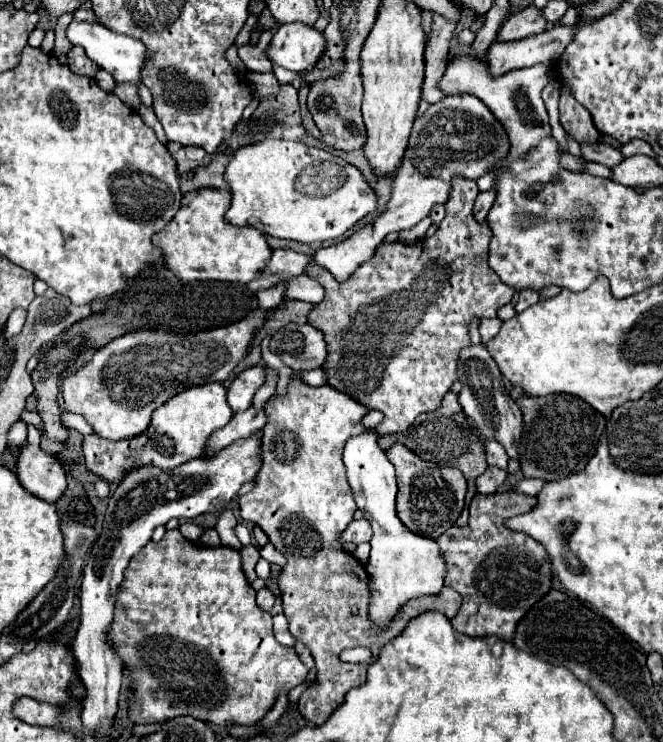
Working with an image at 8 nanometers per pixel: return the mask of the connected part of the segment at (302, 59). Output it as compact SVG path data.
M281 24L267 48L267 58L291 72L313 70L323 56L327 40L313 24Z

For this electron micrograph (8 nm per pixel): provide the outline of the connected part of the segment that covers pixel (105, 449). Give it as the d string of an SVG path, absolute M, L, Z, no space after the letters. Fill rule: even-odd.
M213 382L205 386L195 386L173 396L169 402L157 408L153 412L149 430L133 440L107 440L99 436L85 436L85 464L91 472L99 474L109 484L119 484L127 470L143 464L155 464L169 470L203 456L209 436L217 428L223 428L231 420L231 416L233 410L227 406L227 390L223 388L223 384Z

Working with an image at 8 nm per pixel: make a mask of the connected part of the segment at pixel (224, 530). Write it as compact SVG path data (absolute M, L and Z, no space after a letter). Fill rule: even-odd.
M223 510L215 530L217 530L223 546L233 548L233 550L241 550L241 542L235 536L235 526L237 526L237 518L233 516L233 512L231 510Z

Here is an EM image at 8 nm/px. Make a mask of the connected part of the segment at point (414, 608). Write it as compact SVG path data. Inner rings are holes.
M293 378L285 396L269 398L265 412L263 466L255 488L239 498L241 518L257 524L287 558L279 574L283 614L289 620L291 634L311 650L317 668L315 686L303 690L299 698L299 714L307 722L321 726L339 708L345 694L365 682L367 664L339 660L345 648L367 646L371 652L379 652L413 616L439 610L453 618L459 612L461 596L453 588L441 588L437 596L411 600L389 622L389 628L377 628L369 620L369 574L337 540L357 510L345 476L343 448L349 436L359 436L367 430L361 420L369 408L327 384L313 388Z

